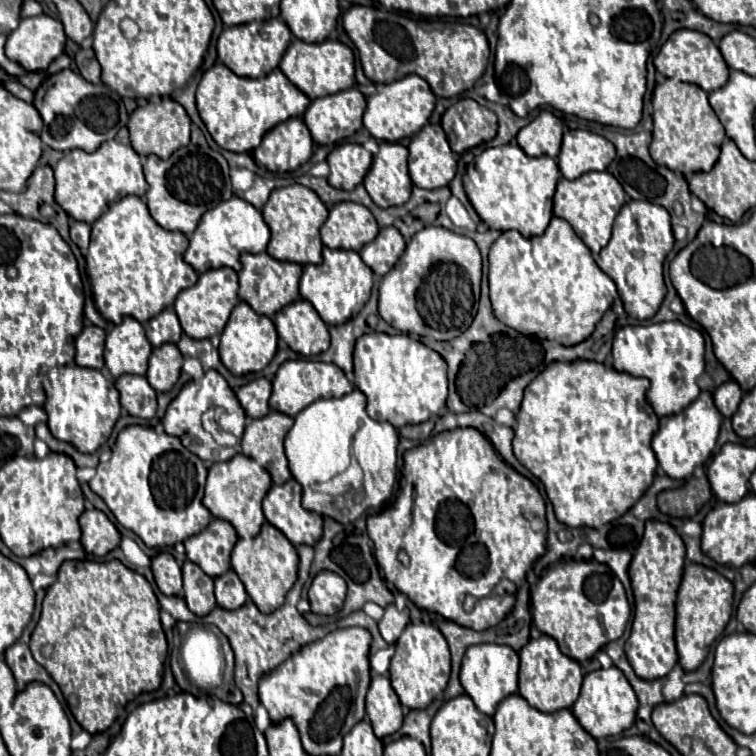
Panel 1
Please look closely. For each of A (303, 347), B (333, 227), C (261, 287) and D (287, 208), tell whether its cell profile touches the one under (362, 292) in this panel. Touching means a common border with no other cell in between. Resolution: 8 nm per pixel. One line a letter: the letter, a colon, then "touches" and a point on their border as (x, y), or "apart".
A: touches (315, 310)
B: touches (341, 248)
C: touches (299, 282)
D: touches (316, 263)

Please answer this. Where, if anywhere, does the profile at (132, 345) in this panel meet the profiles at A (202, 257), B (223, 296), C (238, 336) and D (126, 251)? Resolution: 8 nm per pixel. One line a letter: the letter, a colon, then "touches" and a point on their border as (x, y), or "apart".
A: apart
B: apart
C: apart
D: touches (132, 317)

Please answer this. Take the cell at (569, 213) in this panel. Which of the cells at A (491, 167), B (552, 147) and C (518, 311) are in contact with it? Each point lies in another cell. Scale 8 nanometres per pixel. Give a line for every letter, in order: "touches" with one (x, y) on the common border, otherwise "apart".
A: touches (554, 194)
B: apart
C: touches (575, 233)

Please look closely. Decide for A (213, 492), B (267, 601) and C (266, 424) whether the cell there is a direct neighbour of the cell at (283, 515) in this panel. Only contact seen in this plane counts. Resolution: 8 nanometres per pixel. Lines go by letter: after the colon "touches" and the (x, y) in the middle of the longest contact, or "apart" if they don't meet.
A: touches (261, 504)
B: touches (281, 532)
C: touches (283, 483)

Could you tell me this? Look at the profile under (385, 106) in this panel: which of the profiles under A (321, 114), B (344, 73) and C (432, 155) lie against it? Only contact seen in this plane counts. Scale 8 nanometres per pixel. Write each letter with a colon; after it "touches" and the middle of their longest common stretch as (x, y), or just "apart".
A: touches (363, 111)
B: apart
C: touches (419, 131)

